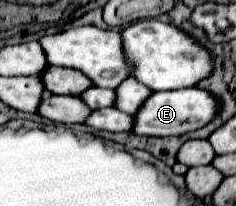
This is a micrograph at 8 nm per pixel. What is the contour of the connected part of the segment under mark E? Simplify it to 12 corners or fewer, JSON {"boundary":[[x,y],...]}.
{"boundary":[[209,90],[155,92],[133,134],[181,136],[219,114]]}

